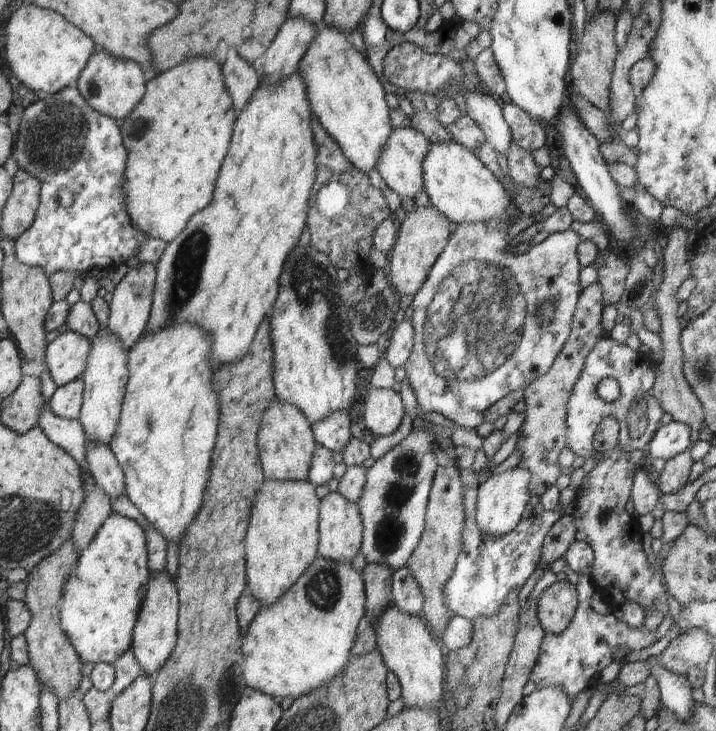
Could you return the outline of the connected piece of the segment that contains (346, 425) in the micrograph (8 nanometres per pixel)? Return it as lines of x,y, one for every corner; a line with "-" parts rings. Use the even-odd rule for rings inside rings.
346,411
330,413
321,421
311,424
317,444
324,445
332,452
340,452
350,438
350,419

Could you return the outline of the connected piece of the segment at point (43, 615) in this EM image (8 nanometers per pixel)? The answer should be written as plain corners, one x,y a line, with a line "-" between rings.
70,536
70,539
64,541
59,546
59,549
56,549
48,557
38,562
27,574
27,579
25,580
27,589
23,601
31,612
32,620
23,635
27,642
30,665
35,670
38,679
59,700
75,693
83,678
80,674
83,662
71,645
67,635
59,627
60,619
58,614
64,583
75,570
77,555
78,552

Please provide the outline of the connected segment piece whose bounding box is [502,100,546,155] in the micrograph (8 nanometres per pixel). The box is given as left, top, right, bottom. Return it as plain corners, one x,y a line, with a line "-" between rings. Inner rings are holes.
508,100
502,110
504,120
510,127
512,140
520,148
534,155
544,150
546,133
536,120

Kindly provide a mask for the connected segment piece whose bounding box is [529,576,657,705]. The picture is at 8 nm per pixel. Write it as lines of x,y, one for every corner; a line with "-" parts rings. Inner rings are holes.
581,576
577,583
578,606
575,615
572,617
567,629
560,634
546,633
540,643
539,655
530,673
530,680
536,684
537,689
544,687
558,687
563,690
572,705
576,702
578,694
586,688
594,690
601,679
602,671
614,660
614,652
619,648
628,648
628,650
642,650
652,646
656,640
656,631
649,631
646,627
630,627
620,619
616,619
612,612
606,615
596,613
590,607
590,598
595,592
591,577

